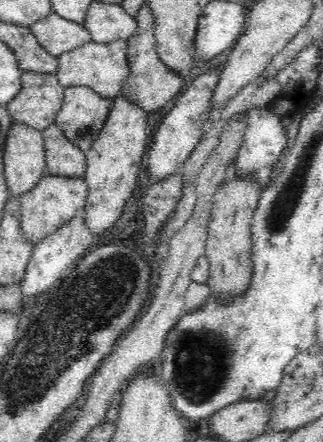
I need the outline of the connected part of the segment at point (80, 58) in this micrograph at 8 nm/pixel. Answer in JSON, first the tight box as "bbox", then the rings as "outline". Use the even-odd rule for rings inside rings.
{"bbox":[55,40,130,98],"outline":[[[117,40],[116,42],[109,43],[92,41],[57,57],[59,65],[55,76],[61,83],[61,86],[88,86],[103,98],[115,97],[121,92],[130,74],[127,52],[127,41]]]}

